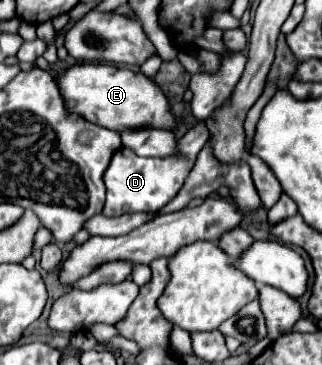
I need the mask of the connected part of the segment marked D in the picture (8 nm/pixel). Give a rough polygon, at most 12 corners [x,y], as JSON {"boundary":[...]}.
{"boundary":[[197,122],[177,154],[115,152],[103,180],[105,216],[157,212],[171,202],[207,144]]}

